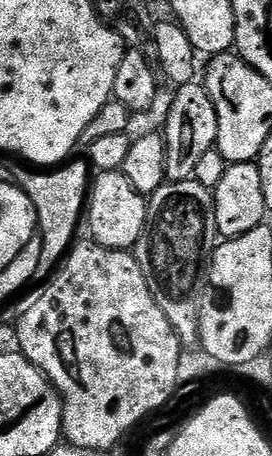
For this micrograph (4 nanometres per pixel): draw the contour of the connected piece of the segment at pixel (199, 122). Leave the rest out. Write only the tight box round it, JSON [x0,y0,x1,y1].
[164,83,218,181]

